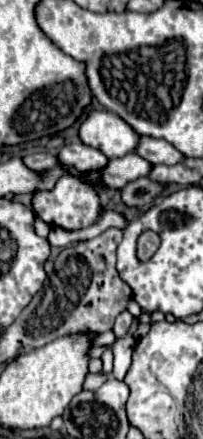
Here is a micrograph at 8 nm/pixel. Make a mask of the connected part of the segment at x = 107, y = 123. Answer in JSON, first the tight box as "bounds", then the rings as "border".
{"bounds":[80,111,140,159],"border":[[[92,111],[80,127],[82,143],[102,149],[108,159],[124,157],[138,147],[140,135],[112,111]]]}

